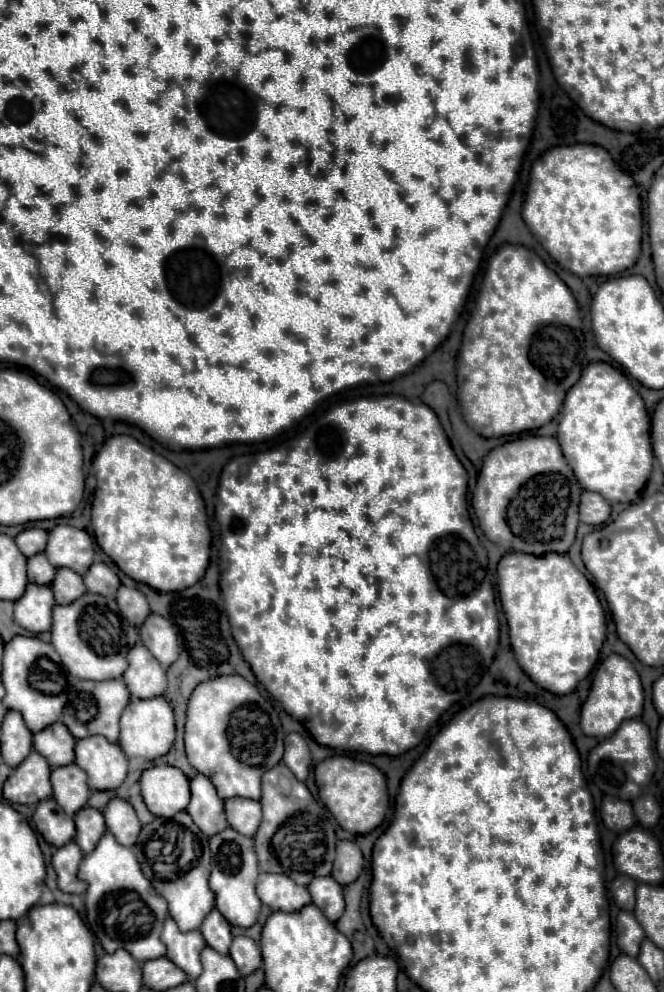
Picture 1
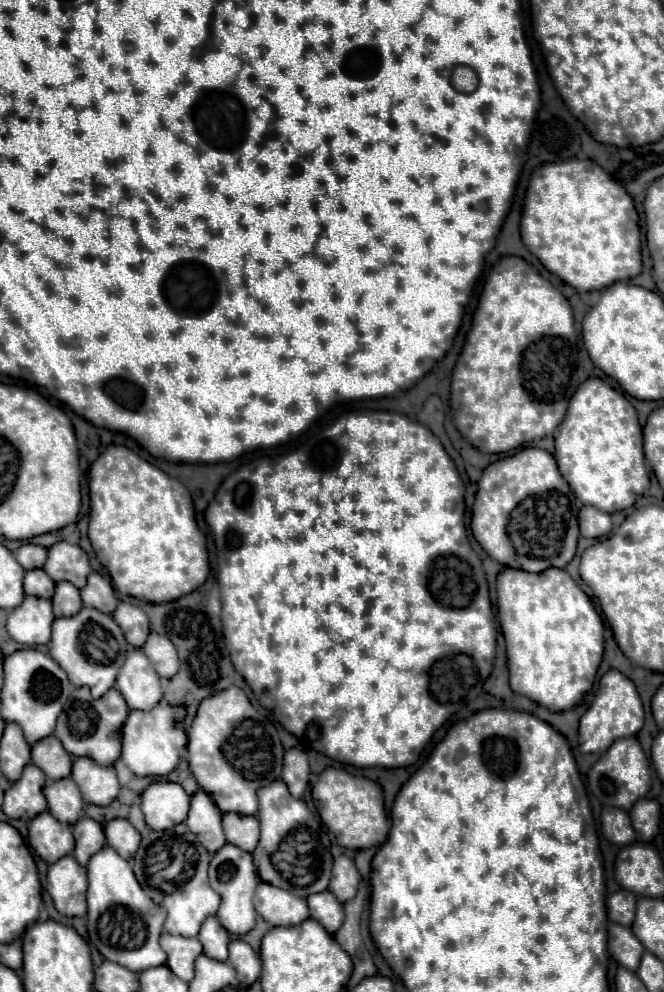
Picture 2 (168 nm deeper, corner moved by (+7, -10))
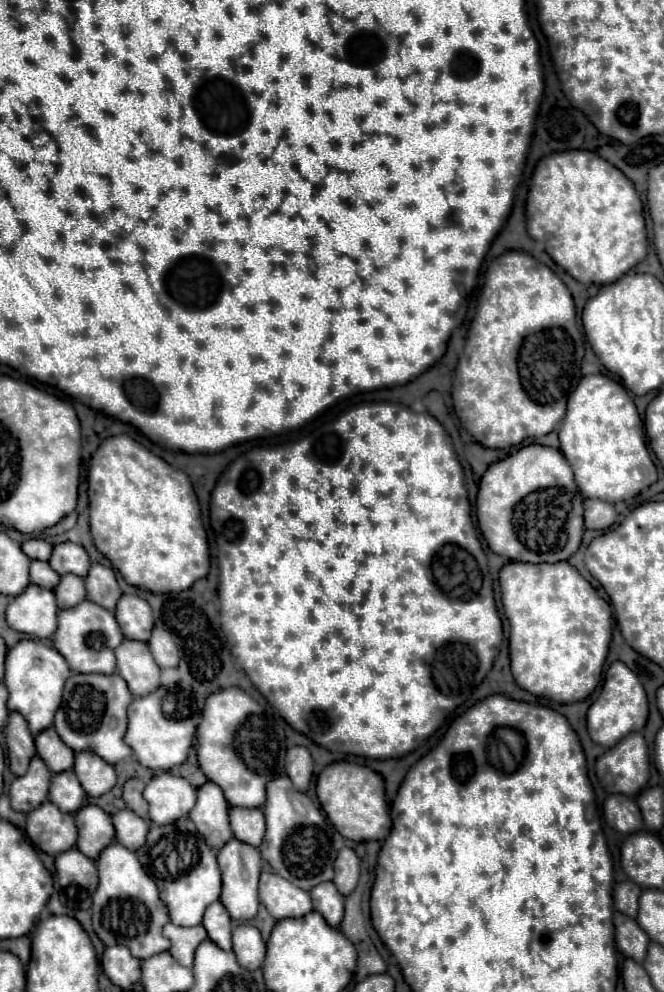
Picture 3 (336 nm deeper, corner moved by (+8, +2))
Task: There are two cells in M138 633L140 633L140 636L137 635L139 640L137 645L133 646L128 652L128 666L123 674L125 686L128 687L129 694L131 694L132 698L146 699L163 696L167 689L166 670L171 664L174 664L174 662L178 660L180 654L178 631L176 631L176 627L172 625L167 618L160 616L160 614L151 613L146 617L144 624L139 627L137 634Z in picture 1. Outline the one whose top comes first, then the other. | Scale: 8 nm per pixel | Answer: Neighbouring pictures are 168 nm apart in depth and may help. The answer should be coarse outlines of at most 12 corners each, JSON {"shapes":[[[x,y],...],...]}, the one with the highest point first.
{"shapes":[[[151,613],[138,640],[167,670],[179,658],[176,627]],[[138,641],[123,679],[132,698],[163,696],[167,671]]]}

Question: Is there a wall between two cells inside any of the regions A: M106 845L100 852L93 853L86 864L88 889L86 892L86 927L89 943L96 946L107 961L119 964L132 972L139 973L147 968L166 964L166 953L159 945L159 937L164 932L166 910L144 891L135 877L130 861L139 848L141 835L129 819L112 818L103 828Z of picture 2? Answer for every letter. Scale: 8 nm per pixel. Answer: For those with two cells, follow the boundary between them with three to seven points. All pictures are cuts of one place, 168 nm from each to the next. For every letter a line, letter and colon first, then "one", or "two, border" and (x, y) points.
A: two, border (106, 845), (108, 844), (129, 861)

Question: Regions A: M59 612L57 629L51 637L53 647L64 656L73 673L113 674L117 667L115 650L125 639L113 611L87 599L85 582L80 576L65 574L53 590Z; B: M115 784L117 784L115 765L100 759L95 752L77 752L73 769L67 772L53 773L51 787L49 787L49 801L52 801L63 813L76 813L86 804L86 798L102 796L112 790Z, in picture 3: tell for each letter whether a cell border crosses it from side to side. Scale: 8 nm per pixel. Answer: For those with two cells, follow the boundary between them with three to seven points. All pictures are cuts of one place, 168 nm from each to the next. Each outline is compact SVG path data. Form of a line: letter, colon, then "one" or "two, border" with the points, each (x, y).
A: two, border (87, 599), (73, 607), (59, 609)
B: two, border (73, 769), (79, 783), (86, 797)

